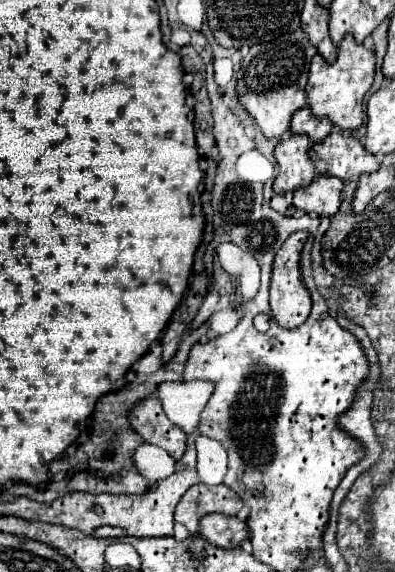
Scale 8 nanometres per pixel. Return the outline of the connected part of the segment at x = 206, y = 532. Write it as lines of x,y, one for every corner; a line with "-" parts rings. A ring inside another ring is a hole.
221,513
205,515
201,519
199,529
201,529
199,535
203,539
207,539
209,543
213,543
217,547
225,547
225,549
239,547
241,541
245,541
249,537
247,523
239,521
237,517
227,517

